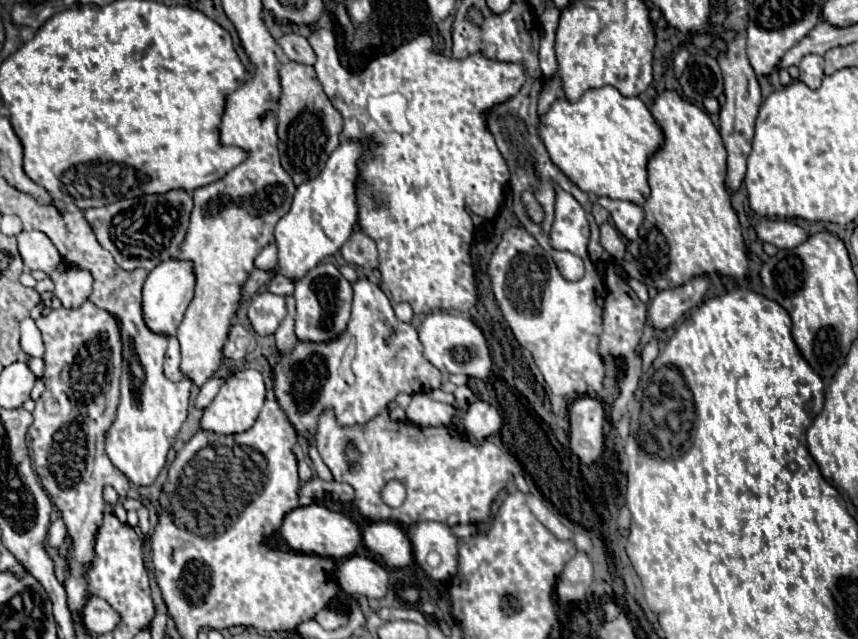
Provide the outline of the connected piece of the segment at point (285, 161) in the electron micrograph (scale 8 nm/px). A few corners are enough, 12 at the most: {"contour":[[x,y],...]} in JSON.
{"contour":[[281,66],[281,164],[315,178],[339,146],[343,116],[313,66]]}

